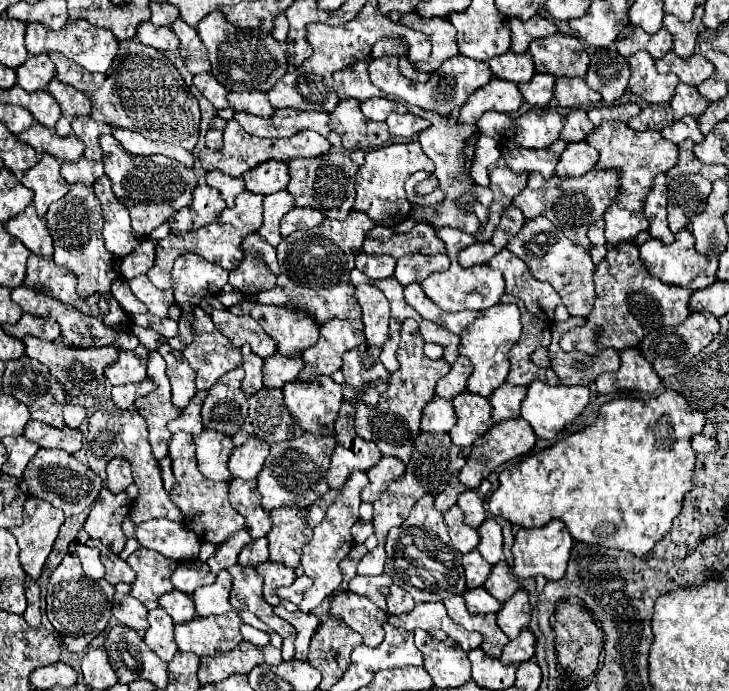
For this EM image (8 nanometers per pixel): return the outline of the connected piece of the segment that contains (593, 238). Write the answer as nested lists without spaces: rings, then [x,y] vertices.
[[[597,220],[591,228],[589,228],[589,232],[587,232],[587,238],[589,238],[589,242],[591,244],[605,244],[605,236],[603,236],[603,220]]]

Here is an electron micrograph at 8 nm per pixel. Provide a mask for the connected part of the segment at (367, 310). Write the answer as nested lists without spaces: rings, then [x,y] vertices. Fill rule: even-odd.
[[[373,284],[357,286],[355,298],[361,304],[361,314],[363,314],[361,320],[363,320],[363,326],[365,326],[363,334],[367,338],[367,344],[383,346],[383,342],[389,336],[389,330],[387,330],[389,302],[387,302],[387,298]]]

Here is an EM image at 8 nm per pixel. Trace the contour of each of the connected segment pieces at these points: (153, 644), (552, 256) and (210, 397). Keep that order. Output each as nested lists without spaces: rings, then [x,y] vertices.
[[[155,608],[147,612],[149,628],[145,634],[145,644],[165,662],[173,658],[173,654],[179,650],[173,638],[173,620],[163,608]]]
[[[543,216],[525,220],[525,226],[519,230],[519,234],[507,242],[507,248],[529,266],[535,278],[549,282],[557,290],[561,302],[567,306],[571,316],[583,316],[583,318],[589,316],[595,300],[595,288],[593,288],[595,264],[587,248],[565,238],[563,232]]]
[[[243,368],[223,374],[203,400],[203,426],[233,436],[247,418],[247,396],[241,390]]]

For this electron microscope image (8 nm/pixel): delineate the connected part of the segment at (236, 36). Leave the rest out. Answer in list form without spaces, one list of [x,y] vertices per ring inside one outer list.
[[[215,10],[211,14],[207,14],[199,24],[197,24],[197,32],[209,52],[209,62],[211,62],[211,74],[227,88],[227,90],[247,90],[247,92],[269,92],[269,88],[287,72],[287,58],[285,58],[285,42],[277,42],[269,32],[261,30],[261,28],[237,28],[231,22],[227,22],[227,18],[223,16],[223,12]]]

